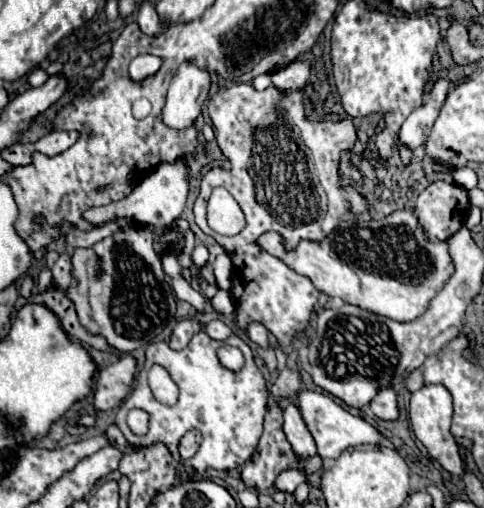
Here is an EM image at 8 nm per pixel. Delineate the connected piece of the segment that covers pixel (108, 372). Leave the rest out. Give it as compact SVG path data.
M126 355L106 367L100 367L94 389L94 409L108 411L112 407L118 407L132 387L134 369L136 361L132 355Z

